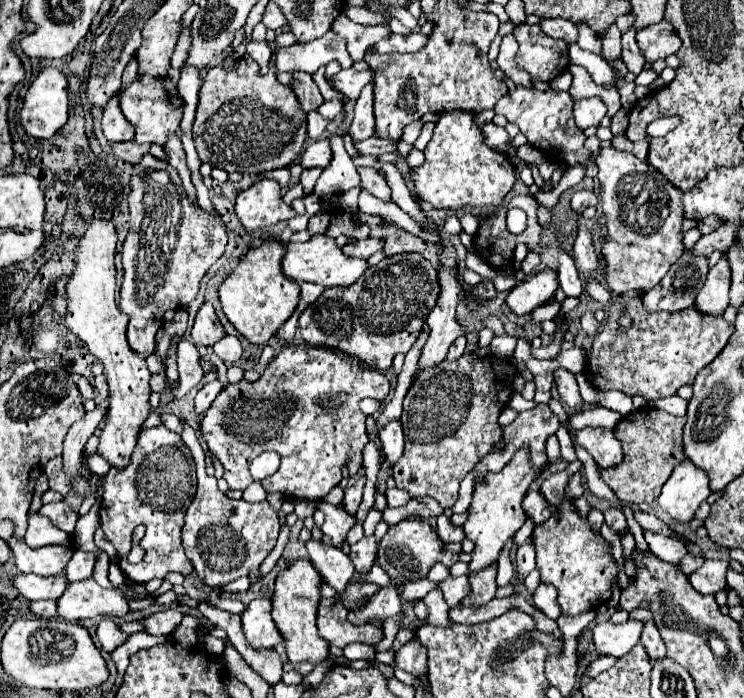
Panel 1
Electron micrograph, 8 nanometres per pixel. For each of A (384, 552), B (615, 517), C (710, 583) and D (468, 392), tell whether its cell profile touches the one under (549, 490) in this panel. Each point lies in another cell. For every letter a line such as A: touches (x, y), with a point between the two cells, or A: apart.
A: apart
B: apart
C: apart
D: apart

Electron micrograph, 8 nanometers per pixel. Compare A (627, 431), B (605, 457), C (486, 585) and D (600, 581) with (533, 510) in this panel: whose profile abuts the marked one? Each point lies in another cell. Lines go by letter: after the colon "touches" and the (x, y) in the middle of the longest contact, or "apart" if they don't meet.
A: apart
B: apart
C: apart
D: touches (545, 520)

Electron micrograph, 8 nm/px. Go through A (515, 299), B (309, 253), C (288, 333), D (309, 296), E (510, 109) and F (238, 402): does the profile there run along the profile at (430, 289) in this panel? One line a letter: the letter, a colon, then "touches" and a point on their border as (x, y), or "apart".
A: apart
B: touches (350, 285)
C: touches (298, 320)
D: touches (318, 297)
E: apart
F: touches (345, 354)

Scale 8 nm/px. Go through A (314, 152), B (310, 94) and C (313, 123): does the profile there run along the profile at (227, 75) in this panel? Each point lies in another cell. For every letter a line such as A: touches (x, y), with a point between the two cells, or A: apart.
A: touches (302, 151)
B: touches (298, 99)
C: touches (306, 127)

